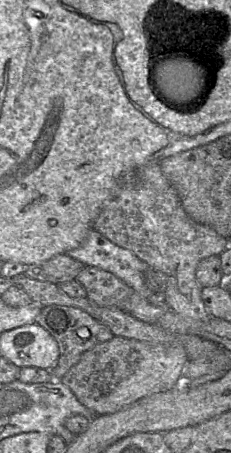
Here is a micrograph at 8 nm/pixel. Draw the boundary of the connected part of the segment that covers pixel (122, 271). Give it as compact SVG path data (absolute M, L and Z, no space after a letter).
M91 229L78 248L65 254L85 266L97 267L114 274L140 296L147 299L150 297L146 283L149 266L132 251L114 244L98 231Z

